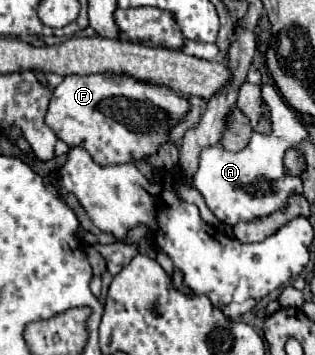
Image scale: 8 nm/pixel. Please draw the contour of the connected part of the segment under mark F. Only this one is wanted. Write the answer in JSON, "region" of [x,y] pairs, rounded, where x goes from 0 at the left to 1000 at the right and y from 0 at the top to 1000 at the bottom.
{"region":[[[403,208],[206,214],[162,270],[143,349],[213,411],[257,411],[308,462],[365,468],[492,434],[537,394],[543,361],[581,344],[600,304],[600,282],[549,248],[454,231]]]}

